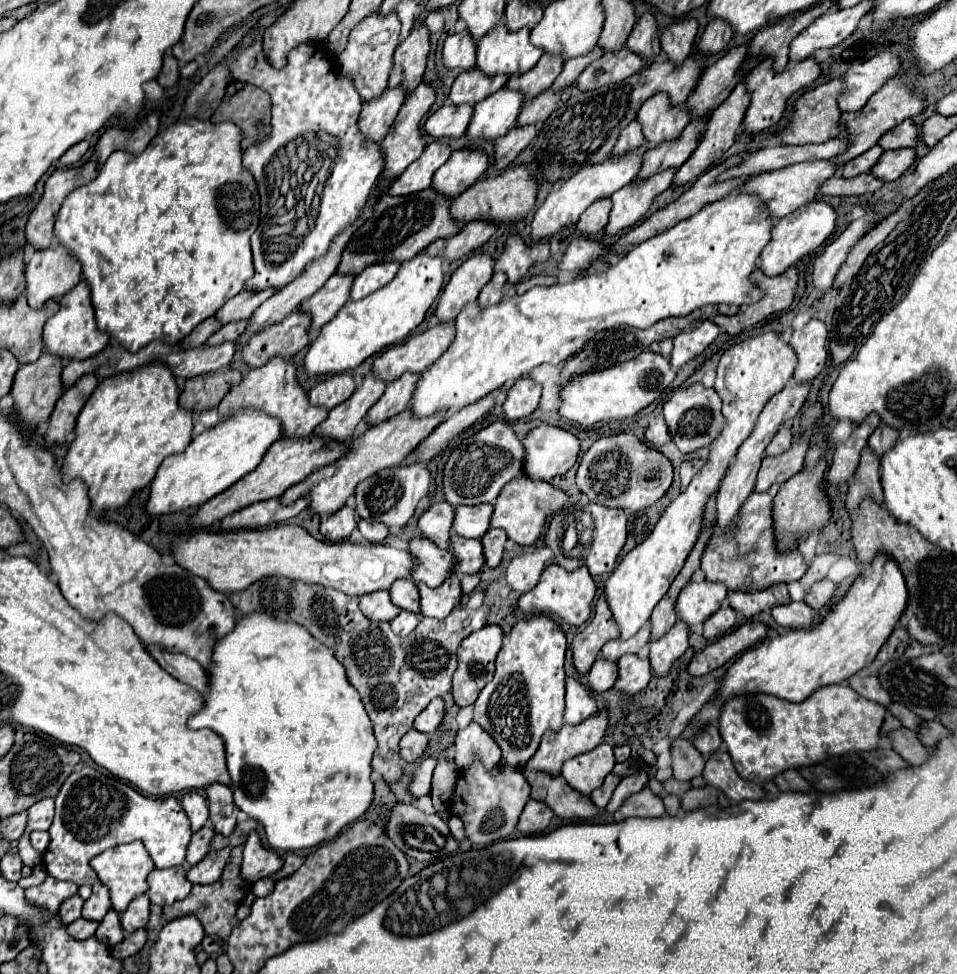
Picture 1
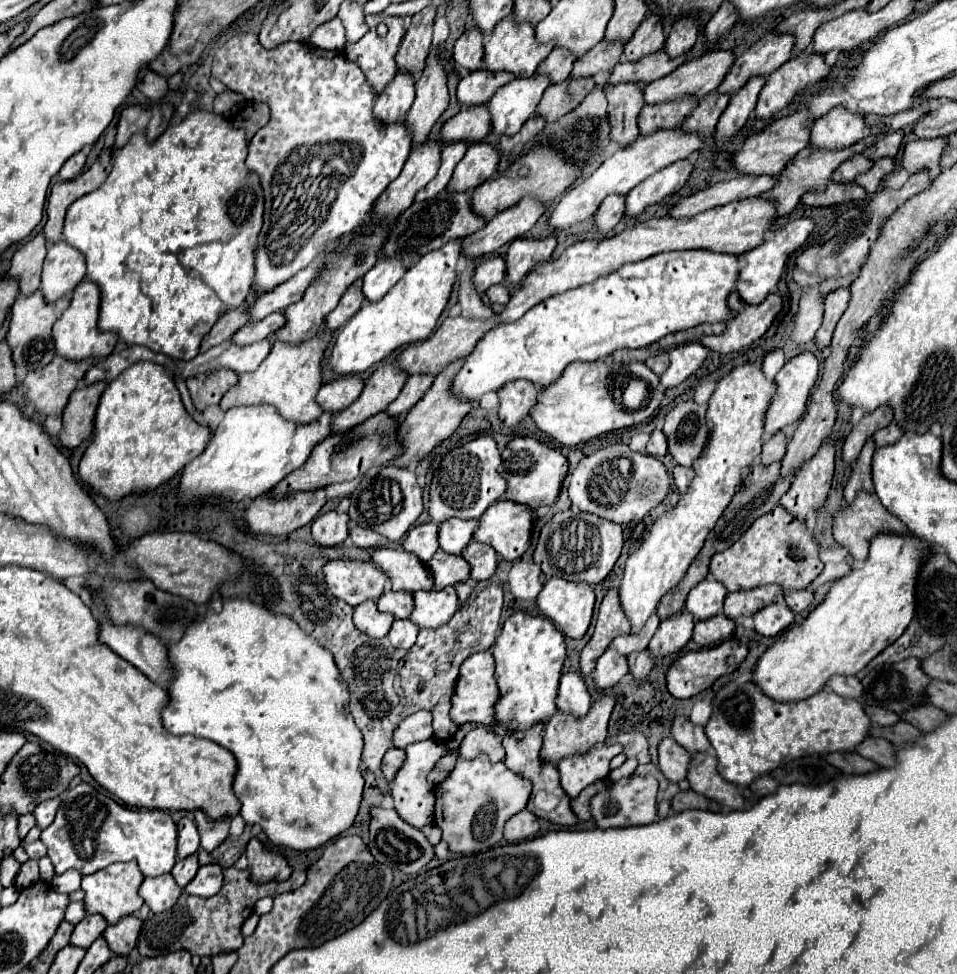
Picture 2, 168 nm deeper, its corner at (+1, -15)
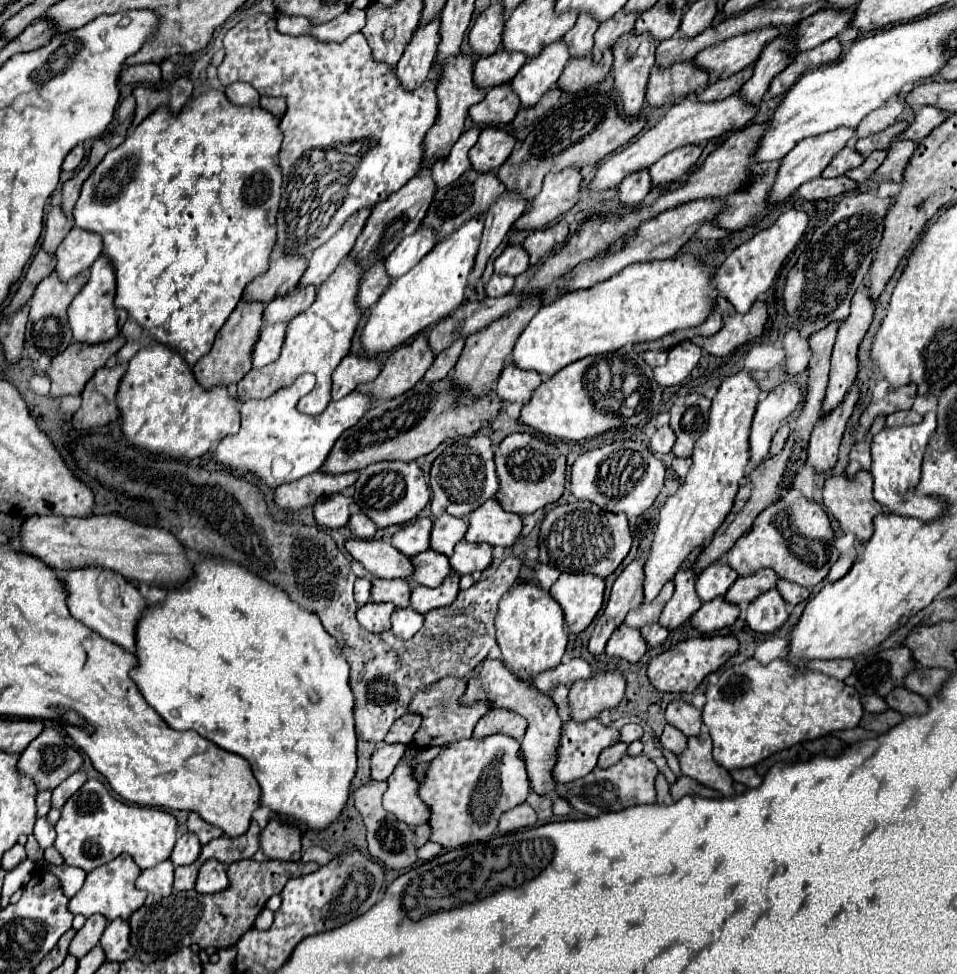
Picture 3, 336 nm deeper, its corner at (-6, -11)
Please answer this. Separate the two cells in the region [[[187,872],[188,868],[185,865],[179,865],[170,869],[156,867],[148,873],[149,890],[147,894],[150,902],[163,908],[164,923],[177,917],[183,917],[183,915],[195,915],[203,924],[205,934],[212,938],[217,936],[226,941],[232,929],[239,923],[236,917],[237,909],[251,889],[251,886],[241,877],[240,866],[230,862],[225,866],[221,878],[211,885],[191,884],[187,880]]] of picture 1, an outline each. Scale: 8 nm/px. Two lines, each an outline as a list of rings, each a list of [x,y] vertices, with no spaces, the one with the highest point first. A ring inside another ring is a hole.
[[[230,862],[225,866],[221,878],[218,881],[211,883],[211,885],[193,884],[191,893],[187,897],[175,901],[173,905],[163,907],[163,921],[166,923],[177,917],[183,917],[183,915],[195,915],[203,924],[205,934],[212,938],[216,938],[217,936],[221,940],[226,941],[232,929],[239,923],[236,912],[239,906],[242,905],[242,901],[250,889],[251,886],[241,877],[240,866]]]
[[[179,865],[170,869],[156,867],[148,873],[147,894],[150,902],[163,908],[187,897],[193,888],[193,884],[187,880],[187,872],[188,868],[185,865]]]

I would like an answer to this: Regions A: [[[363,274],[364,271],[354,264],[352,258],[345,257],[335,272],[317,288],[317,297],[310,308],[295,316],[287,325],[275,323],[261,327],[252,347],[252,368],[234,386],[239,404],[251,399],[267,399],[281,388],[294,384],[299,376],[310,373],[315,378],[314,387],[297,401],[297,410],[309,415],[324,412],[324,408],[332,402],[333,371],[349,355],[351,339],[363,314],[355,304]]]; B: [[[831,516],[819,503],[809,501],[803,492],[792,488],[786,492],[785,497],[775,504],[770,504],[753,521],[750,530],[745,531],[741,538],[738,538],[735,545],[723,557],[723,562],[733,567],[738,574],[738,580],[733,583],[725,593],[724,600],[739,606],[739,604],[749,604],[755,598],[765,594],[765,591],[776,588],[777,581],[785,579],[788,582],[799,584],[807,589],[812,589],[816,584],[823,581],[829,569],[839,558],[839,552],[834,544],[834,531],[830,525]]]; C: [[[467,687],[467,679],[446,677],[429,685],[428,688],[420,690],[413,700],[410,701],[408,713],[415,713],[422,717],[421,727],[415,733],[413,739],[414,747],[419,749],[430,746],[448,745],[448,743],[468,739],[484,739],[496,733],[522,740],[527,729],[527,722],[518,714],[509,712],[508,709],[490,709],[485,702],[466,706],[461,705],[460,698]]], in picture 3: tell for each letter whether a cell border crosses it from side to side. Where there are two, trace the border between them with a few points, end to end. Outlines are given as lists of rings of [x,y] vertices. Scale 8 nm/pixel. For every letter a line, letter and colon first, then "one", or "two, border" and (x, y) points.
A: two, border (286, 325), (282, 346), (276, 358), (272, 362), (260, 367), (252, 367)
B: two, border (738, 577), (751, 575), (759, 569), (769, 567), (780, 578)
C: two, border (490, 710), (476, 722), (471, 732), (472, 736)

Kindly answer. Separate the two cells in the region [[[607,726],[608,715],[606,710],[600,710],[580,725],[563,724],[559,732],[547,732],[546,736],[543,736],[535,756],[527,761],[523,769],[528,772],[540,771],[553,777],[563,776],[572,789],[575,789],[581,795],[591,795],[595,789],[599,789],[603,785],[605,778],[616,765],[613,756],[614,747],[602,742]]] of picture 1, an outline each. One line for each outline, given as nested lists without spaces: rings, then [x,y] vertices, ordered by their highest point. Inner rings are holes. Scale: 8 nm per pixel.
[[[600,710],[593,717],[589,717],[583,723],[580,723],[580,725],[572,726],[563,724],[559,732],[547,732],[546,736],[543,736],[543,740],[541,740],[535,756],[527,761],[523,769],[528,772],[540,771],[543,774],[548,774],[553,777],[561,776],[563,764],[566,761],[589,753],[589,751],[593,751],[595,747],[598,747],[606,733],[607,726],[608,715],[606,710]]]
[[[601,742],[593,751],[566,761],[563,764],[561,776],[581,795],[591,795],[595,789],[603,785],[605,778],[616,765],[613,748]]]

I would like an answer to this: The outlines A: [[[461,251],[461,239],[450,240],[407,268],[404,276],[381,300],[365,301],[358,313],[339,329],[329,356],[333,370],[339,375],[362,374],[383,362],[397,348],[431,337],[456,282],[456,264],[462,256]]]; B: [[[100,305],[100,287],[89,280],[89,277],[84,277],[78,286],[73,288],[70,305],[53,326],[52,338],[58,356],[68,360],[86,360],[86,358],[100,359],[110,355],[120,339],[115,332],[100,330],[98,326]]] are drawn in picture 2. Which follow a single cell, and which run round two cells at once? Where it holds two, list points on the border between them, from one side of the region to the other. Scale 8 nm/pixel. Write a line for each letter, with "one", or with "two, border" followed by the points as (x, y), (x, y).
A: one
B: one

